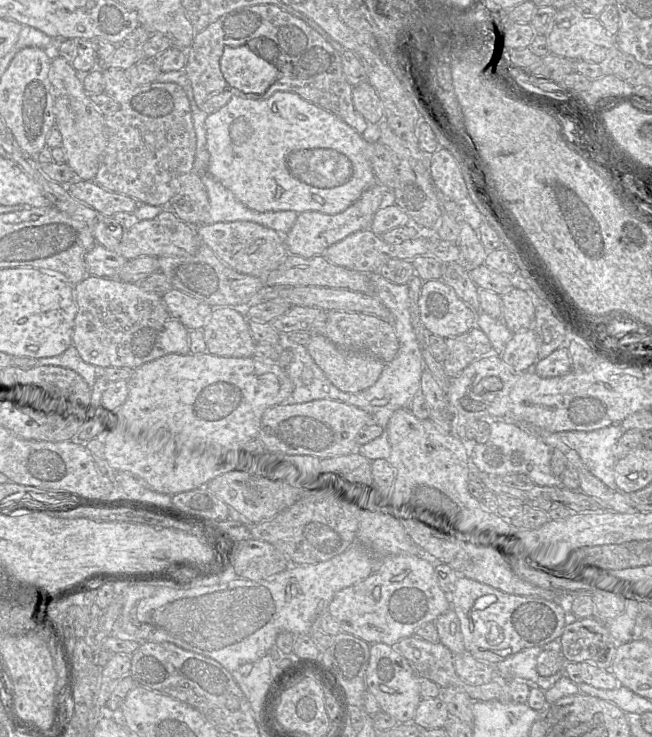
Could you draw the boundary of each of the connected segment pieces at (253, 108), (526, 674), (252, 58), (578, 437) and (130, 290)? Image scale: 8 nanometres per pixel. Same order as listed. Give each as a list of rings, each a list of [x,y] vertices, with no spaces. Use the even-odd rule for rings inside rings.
[[[276,91],[269,98],[263,100],[233,96],[225,106],[207,116],[205,127],[207,149],[210,154],[208,173],[229,189],[240,202],[258,212],[291,210],[298,214],[306,211],[338,214],[352,205],[367,189],[378,183],[371,165],[372,143],[367,142],[354,128],[333,113],[304,100],[294,92]]]
[[[559,639],[553,640],[545,645],[524,649],[510,658],[511,678],[527,679],[525,682],[529,688],[539,687],[543,691],[551,688],[562,676],[565,675],[565,667],[562,667],[556,674],[543,677],[537,671],[537,658],[543,651],[562,652]]]
[[[246,44],[225,47],[220,68],[227,83],[244,93],[263,93],[278,78],[277,67],[258,57]]]
[[[612,424],[593,431],[566,431],[562,435],[596,478],[610,489],[618,490],[614,477],[617,462],[614,447],[624,432],[620,424]]]
[[[88,276],[74,286],[77,313],[74,320],[72,343],[81,359],[99,370],[121,367],[132,370],[167,354],[190,354],[189,330],[166,307],[162,296],[142,290],[136,283],[118,279]]]

